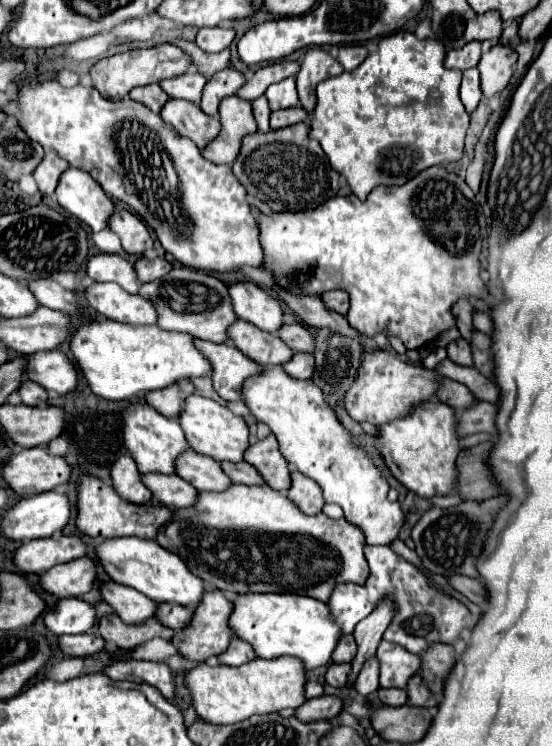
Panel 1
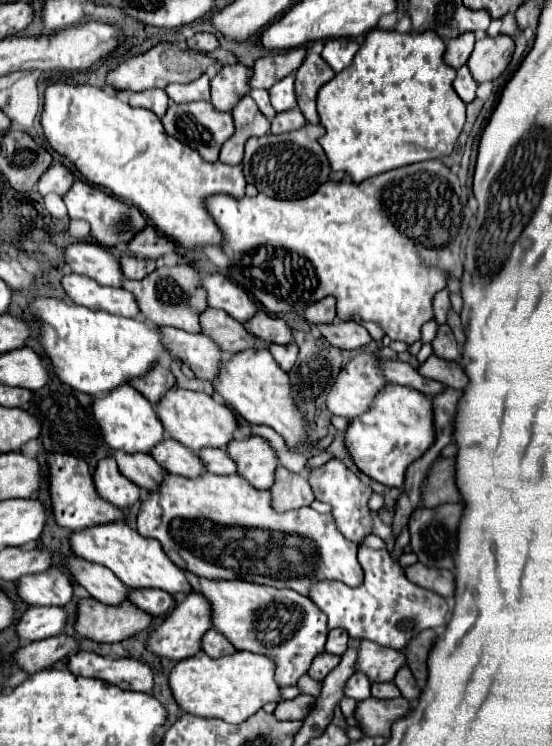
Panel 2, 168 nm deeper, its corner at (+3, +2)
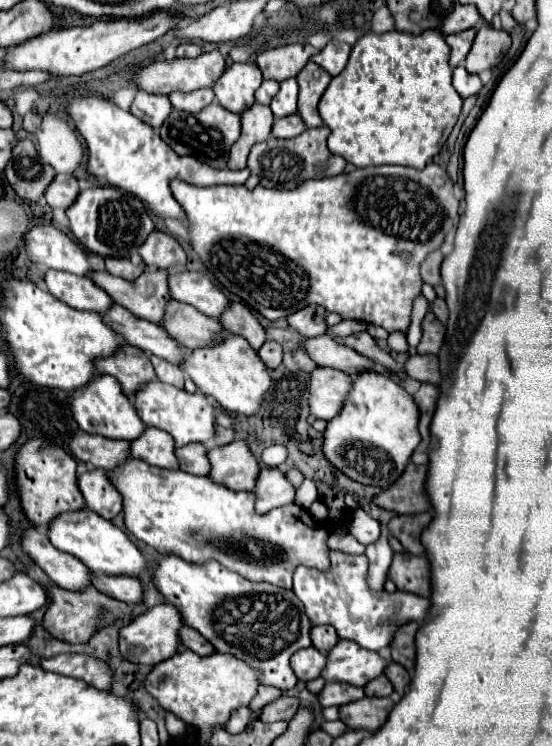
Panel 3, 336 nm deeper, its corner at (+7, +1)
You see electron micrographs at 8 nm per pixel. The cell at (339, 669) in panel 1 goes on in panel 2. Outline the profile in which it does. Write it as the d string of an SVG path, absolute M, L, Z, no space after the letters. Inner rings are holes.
M322 652L322 654L318 654L318 656L314 658L314 662L312 662L310 670L308 670L308 676L314 678L314 680L318 680L318 682L322 682L322 680L326 678L326 674L328 674L332 668L336 668L338 662L340 662L340 656Z

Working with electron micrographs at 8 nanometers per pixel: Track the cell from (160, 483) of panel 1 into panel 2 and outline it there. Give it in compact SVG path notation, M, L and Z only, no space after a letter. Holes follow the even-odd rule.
M110 450L118 470L144 490L154 490L164 476L164 470L154 462L150 454L124 454L124 450Z

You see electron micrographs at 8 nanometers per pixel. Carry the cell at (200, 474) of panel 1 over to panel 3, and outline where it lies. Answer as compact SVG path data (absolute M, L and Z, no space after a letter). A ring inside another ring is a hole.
M148 427L142 437L130 443L130 451L134 459L146 461L148 465L162 467L162 469L178 469L176 461L176 447L172 437L156 427Z

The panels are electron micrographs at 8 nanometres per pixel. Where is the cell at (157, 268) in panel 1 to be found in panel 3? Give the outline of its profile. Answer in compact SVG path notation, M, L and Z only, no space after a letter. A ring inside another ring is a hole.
M106 259L106 271L116 277L136 279L140 273L144 273L144 265L134 265L130 259Z

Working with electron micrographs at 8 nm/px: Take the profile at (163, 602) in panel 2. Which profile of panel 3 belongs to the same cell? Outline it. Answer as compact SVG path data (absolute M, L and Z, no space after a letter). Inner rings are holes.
M94 575L92 585L108 597L124 601L128 605L136 605L144 597L144 587L134 577L108 577L108 575Z

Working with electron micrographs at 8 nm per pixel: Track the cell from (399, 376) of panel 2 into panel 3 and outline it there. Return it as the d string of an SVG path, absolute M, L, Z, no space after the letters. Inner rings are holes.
M320 335L314 339L306 339L304 349L318 363L318 367L340 369L350 375L358 375L364 371L376 371L376 363L364 355L358 355L350 347L338 343L330 335Z

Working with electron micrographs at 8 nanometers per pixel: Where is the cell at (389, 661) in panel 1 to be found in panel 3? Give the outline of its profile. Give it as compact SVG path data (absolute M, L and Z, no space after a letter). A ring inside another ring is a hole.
M340 639L338 645L328 653L328 665L324 667L322 677L326 681L364 687L368 681L384 673L384 667L388 663L390 661L380 657L380 653L362 649L358 643L352 643L348 639Z

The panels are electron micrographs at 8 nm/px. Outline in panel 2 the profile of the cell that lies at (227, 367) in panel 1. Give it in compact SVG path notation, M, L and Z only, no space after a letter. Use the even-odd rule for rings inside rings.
M160 326L162 346L170 352L172 358L186 364L198 378L214 380L216 368L222 360L222 350L204 334L188 334L178 328Z

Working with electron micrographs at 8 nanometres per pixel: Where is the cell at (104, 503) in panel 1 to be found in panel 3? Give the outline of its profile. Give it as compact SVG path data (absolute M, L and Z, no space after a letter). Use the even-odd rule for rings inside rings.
M40 439L28 441L16 455L16 483L26 517L36 525L48 525L62 513L86 509L76 481L76 461L60 447L50 447Z

